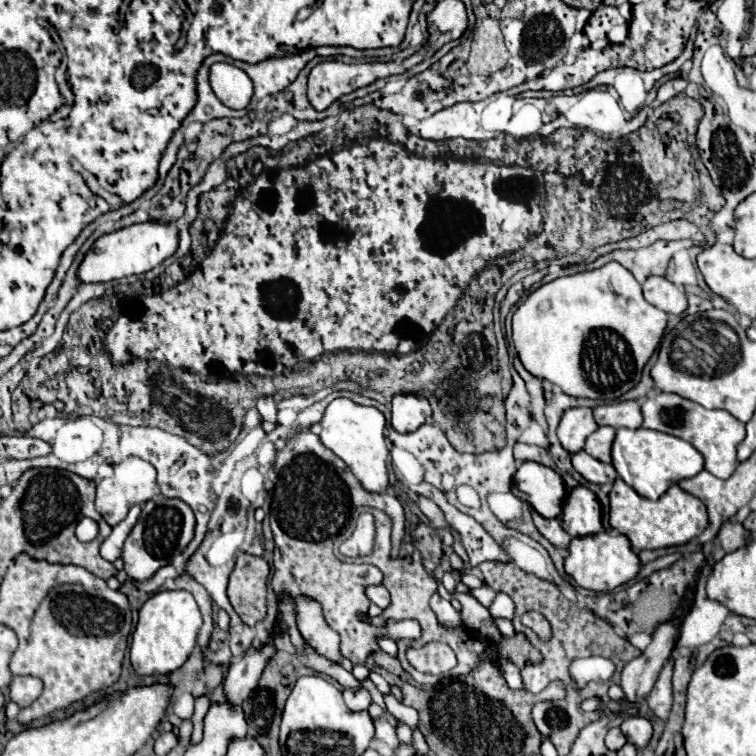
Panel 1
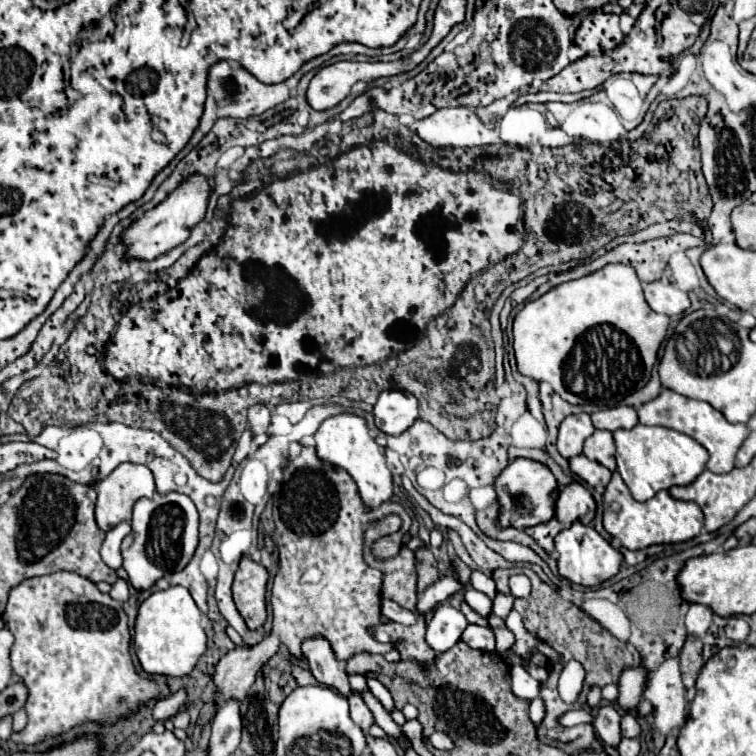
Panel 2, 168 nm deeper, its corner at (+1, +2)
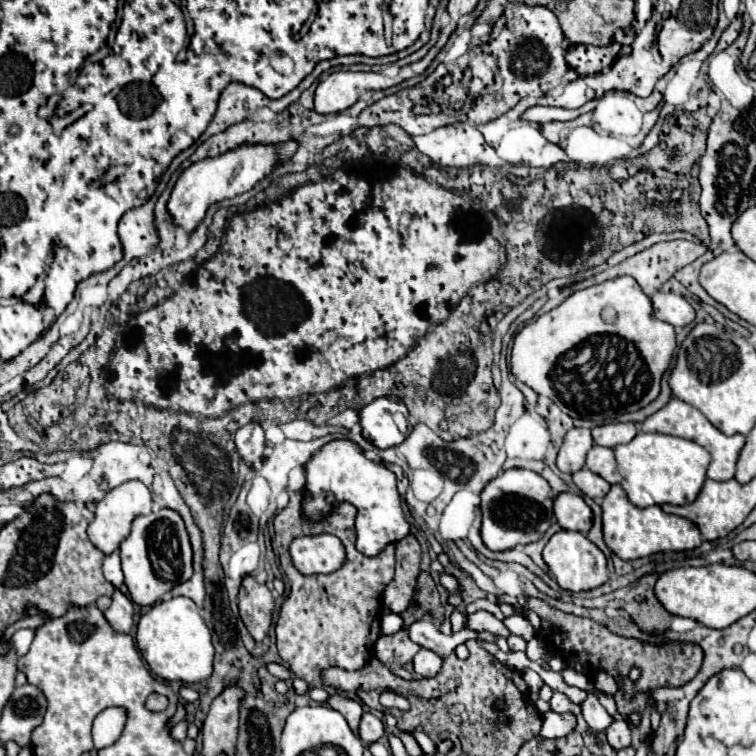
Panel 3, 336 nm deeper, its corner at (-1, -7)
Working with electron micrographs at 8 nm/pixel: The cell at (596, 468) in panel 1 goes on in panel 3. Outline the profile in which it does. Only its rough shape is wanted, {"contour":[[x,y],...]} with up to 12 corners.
{"contour":[[587,467],[573,473],[573,483],[591,499],[605,497],[605,479]]}

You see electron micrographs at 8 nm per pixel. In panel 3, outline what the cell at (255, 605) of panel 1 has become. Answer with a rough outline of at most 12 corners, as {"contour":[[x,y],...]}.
{"contour":[[245,577],[239,613],[257,643],[269,633],[275,601],[267,585]]}

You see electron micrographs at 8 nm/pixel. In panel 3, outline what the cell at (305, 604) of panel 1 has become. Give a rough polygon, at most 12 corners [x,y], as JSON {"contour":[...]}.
{"contour":[[331,695],[331,709],[347,719],[351,731],[359,737],[361,703]]}

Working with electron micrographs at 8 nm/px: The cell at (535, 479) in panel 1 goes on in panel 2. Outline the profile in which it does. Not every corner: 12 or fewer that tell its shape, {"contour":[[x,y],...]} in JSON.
{"contour":[[513,460],[495,482],[501,526],[529,528],[555,516],[551,470]]}

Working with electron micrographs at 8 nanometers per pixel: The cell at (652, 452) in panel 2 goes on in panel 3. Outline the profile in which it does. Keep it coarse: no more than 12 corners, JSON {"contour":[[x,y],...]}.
{"contour":[[639,433],[613,451],[637,507],[693,503],[711,455]]}

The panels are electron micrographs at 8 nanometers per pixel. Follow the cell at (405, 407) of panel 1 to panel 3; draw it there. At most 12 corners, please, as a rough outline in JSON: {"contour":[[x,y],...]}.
{"contour":[[373,399],[359,411],[361,435],[379,449],[403,443],[393,413],[405,403]]}

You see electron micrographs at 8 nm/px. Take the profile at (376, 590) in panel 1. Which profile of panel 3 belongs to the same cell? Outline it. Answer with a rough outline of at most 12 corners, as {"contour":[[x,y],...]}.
{"contour":[[429,619],[407,627],[409,637],[423,649],[441,659],[451,655],[459,643],[477,637],[461,629],[455,635],[443,635]]}

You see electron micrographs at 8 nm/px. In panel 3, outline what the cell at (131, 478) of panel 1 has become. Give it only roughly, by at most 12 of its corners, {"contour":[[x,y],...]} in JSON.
{"contour":[[139,481],[111,489],[95,509],[89,541],[111,555],[151,493]]}

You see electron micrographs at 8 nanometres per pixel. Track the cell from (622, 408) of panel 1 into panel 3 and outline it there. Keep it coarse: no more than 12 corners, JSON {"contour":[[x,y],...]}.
{"contour":[[607,423],[591,429],[601,447],[617,447],[635,437],[633,423]]}

